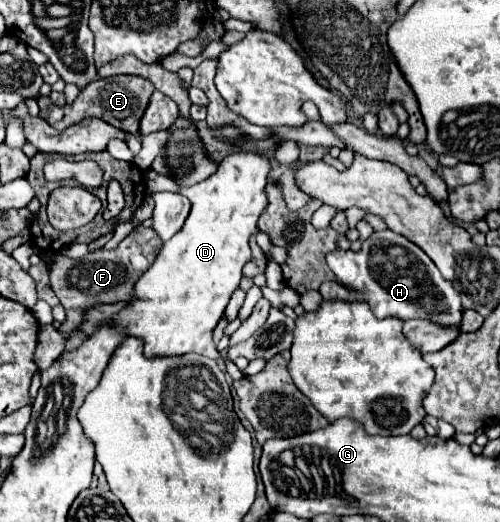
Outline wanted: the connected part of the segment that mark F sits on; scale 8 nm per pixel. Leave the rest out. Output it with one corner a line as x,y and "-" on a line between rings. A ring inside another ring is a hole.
138,227
114,251
100,249
84,259
70,259
60,253
54,255
54,263
50,265
48,273
50,273
50,285
56,293
56,297
60,299
62,307
66,309
66,321
60,327
62,333
70,335
70,339
66,341
66,349
78,347
78,343
84,343
88,339
76,331
76,325
82,321
84,311
94,307
100,299
116,299
116,301
130,299
134,283
154,263
154,259
156,259
154,251
160,245
162,245
162,241
152,229

